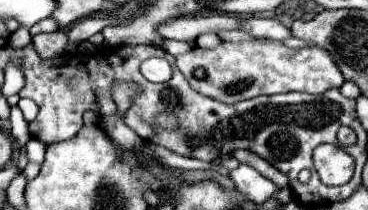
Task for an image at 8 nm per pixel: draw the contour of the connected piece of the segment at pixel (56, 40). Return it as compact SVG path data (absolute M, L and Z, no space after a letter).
M57 30L51 34L37 34L33 36L33 48L37 50L37 54L45 60L51 58L59 58L67 52L67 34L65 30Z

